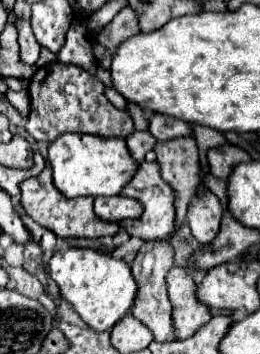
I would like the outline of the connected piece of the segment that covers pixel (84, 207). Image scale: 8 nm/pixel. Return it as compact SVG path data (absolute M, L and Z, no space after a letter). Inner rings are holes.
M50 166L44 168L42 174L28 178L20 184L20 192L22 192L22 208L24 212L38 222L40 226L48 228L50 232L54 232L60 238L106 238L106 236L114 236L120 226L116 222L104 222L98 220L94 210L92 210L92 198L74 198L68 200L64 196L60 196L60 192L52 186L52 172Z

